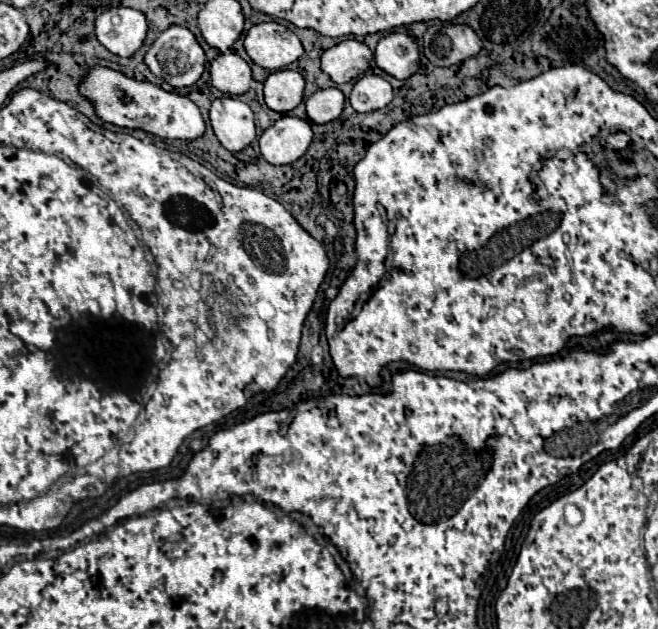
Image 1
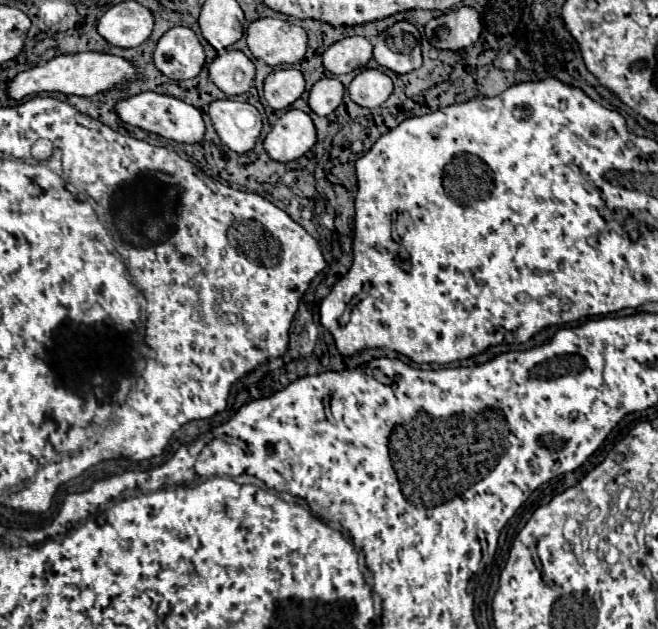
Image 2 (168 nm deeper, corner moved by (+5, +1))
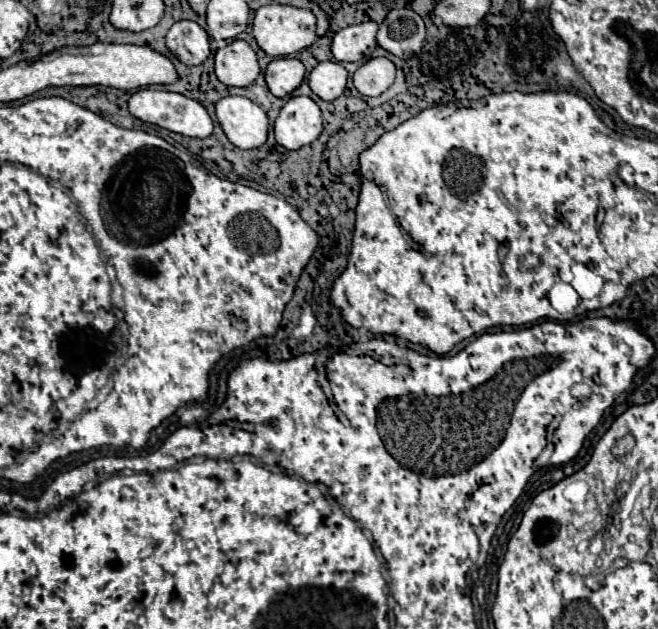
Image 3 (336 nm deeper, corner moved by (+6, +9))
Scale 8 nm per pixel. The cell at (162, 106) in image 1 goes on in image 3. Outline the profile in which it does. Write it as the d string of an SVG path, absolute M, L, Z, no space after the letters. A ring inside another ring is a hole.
M139 89L129 99L129 113L141 121L159 125L163 129L189 135L189 137L209 137L213 133L213 121L207 113L207 109L181 93L169 93L169 91L153 91L153 89Z

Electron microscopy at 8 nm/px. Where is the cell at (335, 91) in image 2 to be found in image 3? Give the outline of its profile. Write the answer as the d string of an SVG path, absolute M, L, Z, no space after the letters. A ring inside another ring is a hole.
M337 61L319 63L309 75L309 87L325 101L333 101L343 95L347 85L347 69Z

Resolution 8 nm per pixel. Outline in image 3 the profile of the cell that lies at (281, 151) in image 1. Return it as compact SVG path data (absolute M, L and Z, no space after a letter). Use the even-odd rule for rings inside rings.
M291 97L275 121L275 139L285 149L309 145L321 135L321 131L321 109L311 97Z

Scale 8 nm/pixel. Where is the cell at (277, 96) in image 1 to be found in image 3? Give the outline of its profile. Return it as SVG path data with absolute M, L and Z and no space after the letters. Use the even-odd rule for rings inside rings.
M281 57L267 65L265 81L275 97L287 97L305 79L305 65L299 59Z

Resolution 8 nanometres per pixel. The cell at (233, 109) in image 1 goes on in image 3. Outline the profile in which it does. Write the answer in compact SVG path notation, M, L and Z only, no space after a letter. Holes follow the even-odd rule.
M225 97L217 105L217 119L239 149L255 149L267 141L269 117L267 113L247 97Z

